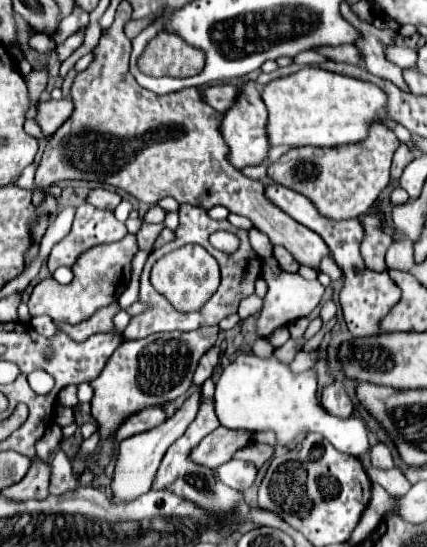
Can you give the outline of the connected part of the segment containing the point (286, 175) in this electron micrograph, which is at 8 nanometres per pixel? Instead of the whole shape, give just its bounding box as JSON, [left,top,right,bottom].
[268,122,400,218]

